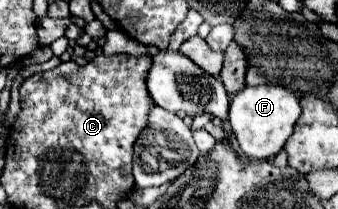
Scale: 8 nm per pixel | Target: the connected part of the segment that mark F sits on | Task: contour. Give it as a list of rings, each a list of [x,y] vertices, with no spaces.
[[[279,85],[245,87],[233,97],[229,105],[229,123],[239,143],[239,149],[245,157],[257,159],[257,161],[271,159],[283,149],[285,141],[293,133],[293,125],[299,119],[299,115],[301,115],[299,95],[289,93]]]

